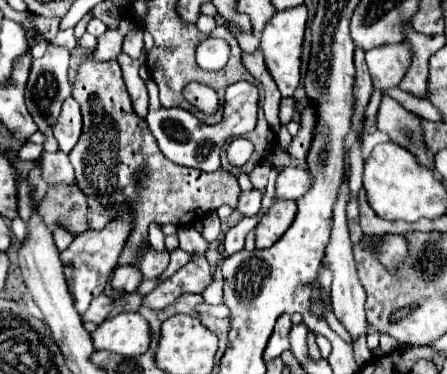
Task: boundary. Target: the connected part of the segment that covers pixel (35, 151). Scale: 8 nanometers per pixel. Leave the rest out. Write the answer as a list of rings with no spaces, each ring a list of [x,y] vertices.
[[[24,143],[18,151],[18,157],[24,161],[36,161],[42,155],[42,145],[36,143]]]

